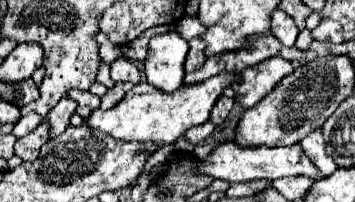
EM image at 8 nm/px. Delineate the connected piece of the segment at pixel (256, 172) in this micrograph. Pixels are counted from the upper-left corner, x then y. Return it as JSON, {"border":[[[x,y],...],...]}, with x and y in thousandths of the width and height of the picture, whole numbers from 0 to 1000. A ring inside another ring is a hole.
{"border":[[[645,698],[623,728],[606,728],[583,787],[561,807],[561,856],[583,856],[606,886],[634,886],[651,906],[679,896],[718,896],[718,886],[786,886],[786,876],[825,876],[825,866],[870,866],[876,886],[904,886],[904,847],[870,807],[870,777],[848,748],[842,718],[820,728],[673,728],[662,698]]]}

